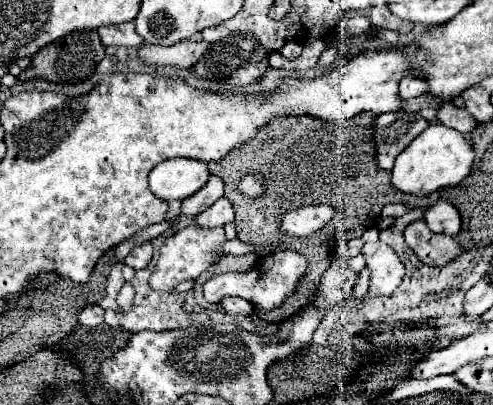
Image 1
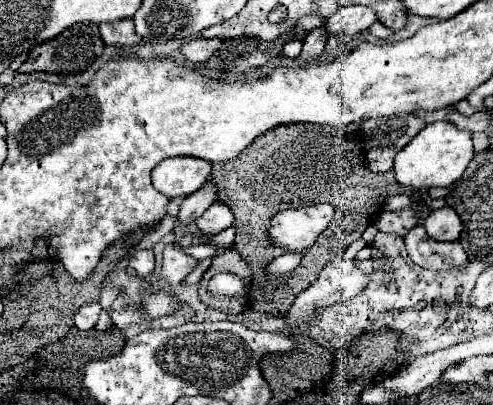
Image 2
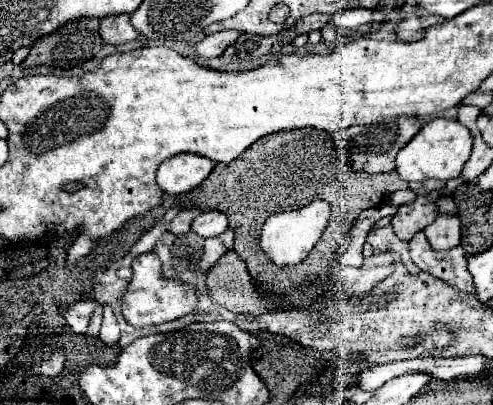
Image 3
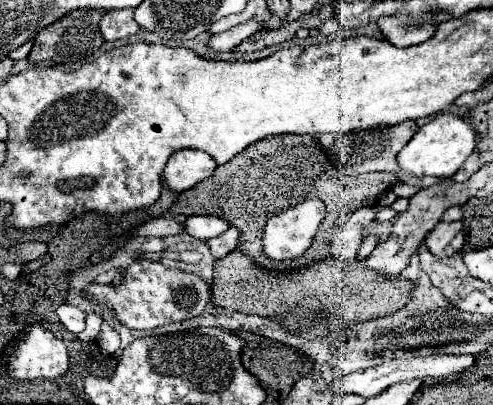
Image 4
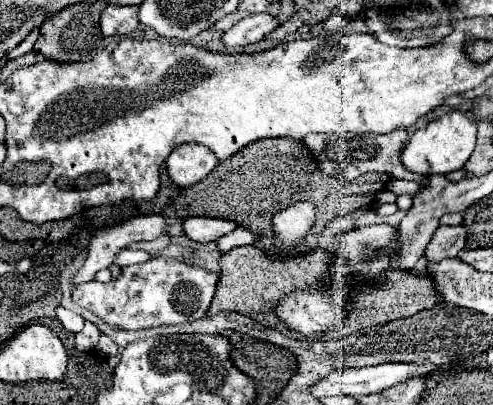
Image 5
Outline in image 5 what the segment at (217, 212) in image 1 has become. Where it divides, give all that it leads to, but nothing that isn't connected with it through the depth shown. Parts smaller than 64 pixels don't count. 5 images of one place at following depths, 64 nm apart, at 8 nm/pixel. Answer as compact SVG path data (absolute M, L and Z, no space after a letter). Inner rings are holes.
M186 218L182 222L182 228L190 240L198 244L208 244L236 230L238 224L230 220L218 220L218 218Z

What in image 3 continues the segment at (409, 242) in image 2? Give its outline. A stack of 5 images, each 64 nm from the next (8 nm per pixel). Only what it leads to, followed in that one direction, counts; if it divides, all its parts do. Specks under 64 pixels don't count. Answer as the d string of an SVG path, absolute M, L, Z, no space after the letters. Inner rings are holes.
M424 234L416 236L416 240L412 240L412 244L408 244L408 246L410 246L412 260L420 270L446 282L448 286L452 286L458 292L476 296L476 286L466 268L466 256L460 246L452 248L448 252L436 252L430 248Z

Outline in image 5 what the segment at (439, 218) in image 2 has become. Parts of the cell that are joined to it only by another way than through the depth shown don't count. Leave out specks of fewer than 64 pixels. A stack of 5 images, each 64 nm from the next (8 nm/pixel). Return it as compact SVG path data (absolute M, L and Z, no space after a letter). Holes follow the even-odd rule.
M438 226L432 240L426 246L426 258L428 260L444 260L444 258L456 258L466 244L466 228L464 226Z

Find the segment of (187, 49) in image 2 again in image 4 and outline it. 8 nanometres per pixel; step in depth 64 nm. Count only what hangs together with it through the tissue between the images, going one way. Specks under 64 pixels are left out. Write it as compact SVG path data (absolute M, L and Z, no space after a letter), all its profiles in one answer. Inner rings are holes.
M248 20L248 22L242 22L226 32L220 32L220 34L214 34L212 40L210 40L210 48L212 50L232 50L236 48L240 42L244 42L246 38L254 36L256 32L262 32L264 30L264 24L260 20Z

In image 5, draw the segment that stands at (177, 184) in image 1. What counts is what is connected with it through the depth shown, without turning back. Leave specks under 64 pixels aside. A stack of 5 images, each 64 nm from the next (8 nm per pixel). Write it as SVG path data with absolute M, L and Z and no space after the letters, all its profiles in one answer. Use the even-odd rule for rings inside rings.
M184 142L170 152L166 162L168 162L168 174L172 182L186 188L200 182L204 176L208 176L218 164L218 158L210 148L202 144Z

